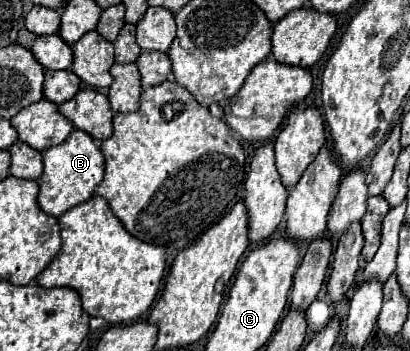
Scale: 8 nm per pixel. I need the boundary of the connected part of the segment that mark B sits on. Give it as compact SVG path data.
M73 129L71 135L67 137L67 141L51 147L49 151L43 151L43 173L37 179L39 207L49 215L59 217L67 209L91 199L95 195L97 185L103 179L103 169L105 169L105 157L103 157L99 145L87 133Z

